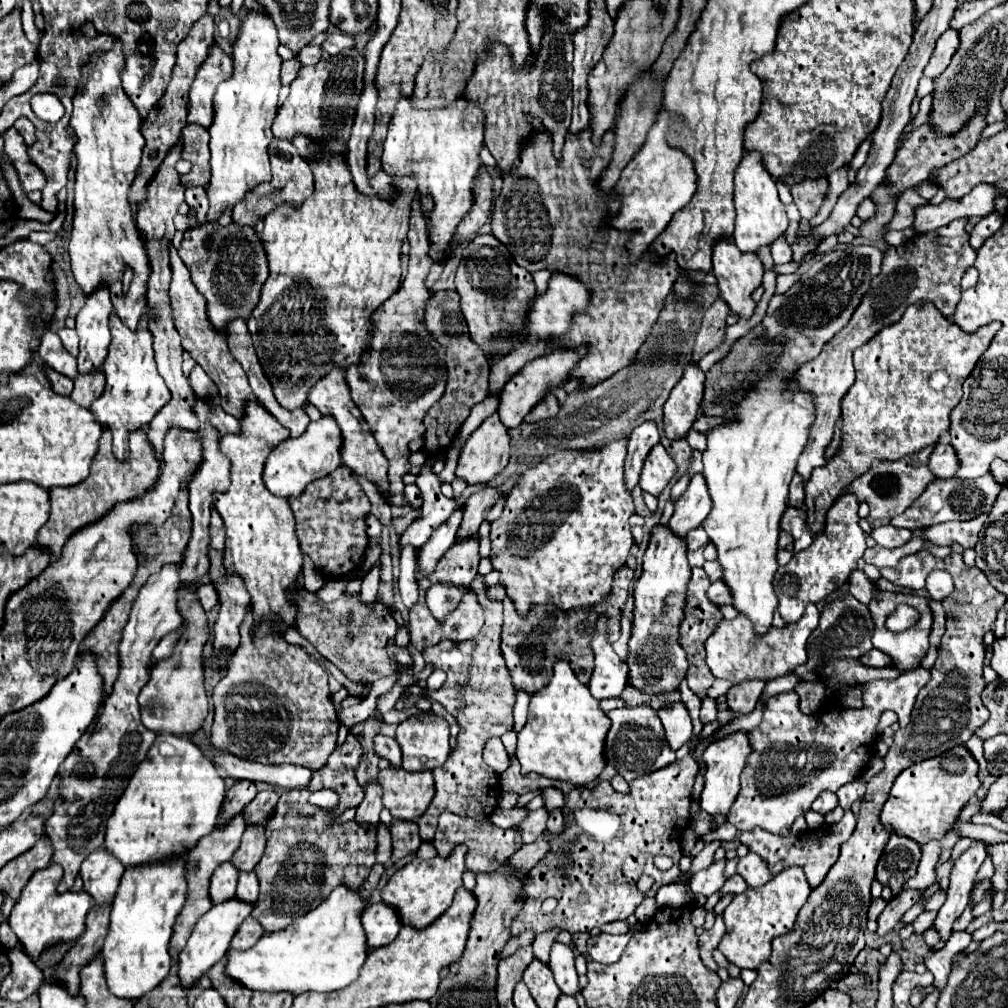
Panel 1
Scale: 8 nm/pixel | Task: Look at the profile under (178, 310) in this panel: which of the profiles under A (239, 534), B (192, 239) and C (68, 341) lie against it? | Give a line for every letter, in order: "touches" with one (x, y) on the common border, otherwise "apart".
A: touches (245, 407)
B: touches (200, 293)
C: apart

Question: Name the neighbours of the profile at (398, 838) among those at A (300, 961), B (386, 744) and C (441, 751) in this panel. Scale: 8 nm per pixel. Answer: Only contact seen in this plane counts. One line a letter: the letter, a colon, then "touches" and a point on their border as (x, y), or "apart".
A: apart
B: apart
C: apart

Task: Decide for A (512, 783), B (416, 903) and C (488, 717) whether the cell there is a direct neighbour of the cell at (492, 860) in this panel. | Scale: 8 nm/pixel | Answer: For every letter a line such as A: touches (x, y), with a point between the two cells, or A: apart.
A: apart
B: touches (451, 851)
C: touches (456, 815)

